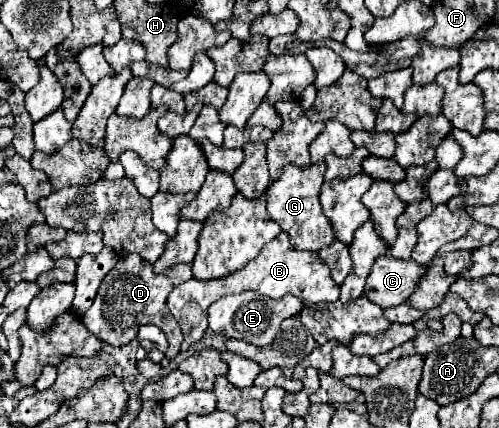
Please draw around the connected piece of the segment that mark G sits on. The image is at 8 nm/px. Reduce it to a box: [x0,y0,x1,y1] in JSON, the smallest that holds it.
[268,163,334,251]

